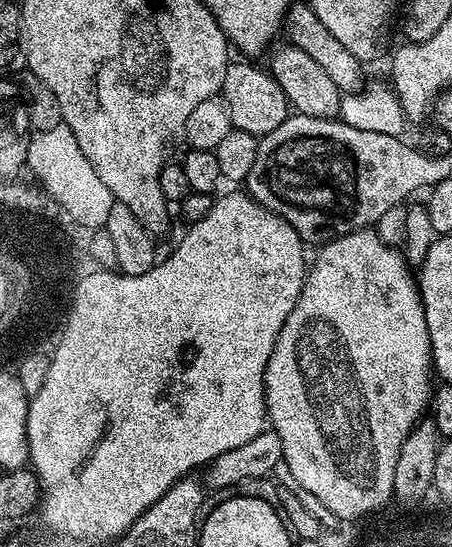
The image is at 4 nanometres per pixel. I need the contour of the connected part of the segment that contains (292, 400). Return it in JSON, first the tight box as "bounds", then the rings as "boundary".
{"bounds":[263,228,433,522],"boundary":[[[374,228],[354,229],[352,233],[346,233],[340,237],[335,237],[332,241],[328,241],[326,245],[318,250],[319,253],[309,265],[307,279],[303,283],[303,290],[297,299],[297,303],[293,307],[293,311],[289,311],[289,319],[285,319],[285,327],[281,327],[281,335],[277,335],[277,343],[273,347],[273,355],[269,355],[269,363],[265,367],[265,375],[263,376],[263,394],[267,400],[267,419],[270,428],[281,439],[281,447],[283,448],[282,464],[293,473],[294,479],[305,491],[319,499],[325,507],[329,508],[333,515],[341,520],[349,522],[358,522],[358,517],[367,517],[370,513],[375,513],[388,500],[392,500],[395,488],[393,487],[393,471],[397,471],[397,455],[401,455],[401,443],[405,443],[405,439],[415,430],[415,426],[424,420],[425,414],[428,412],[431,395],[433,392],[433,384],[431,385],[431,377],[433,381],[433,366],[431,363],[431,340],[429,339],[429,327],[425,323],[425,311],[423,310],[423,301],[419,298],[419,286],[417,284],[416,274],[413,272],[412,266],[408,265],[406,257],[394,245],[386,245],[381,243],[381,239],[375,233]]]}

